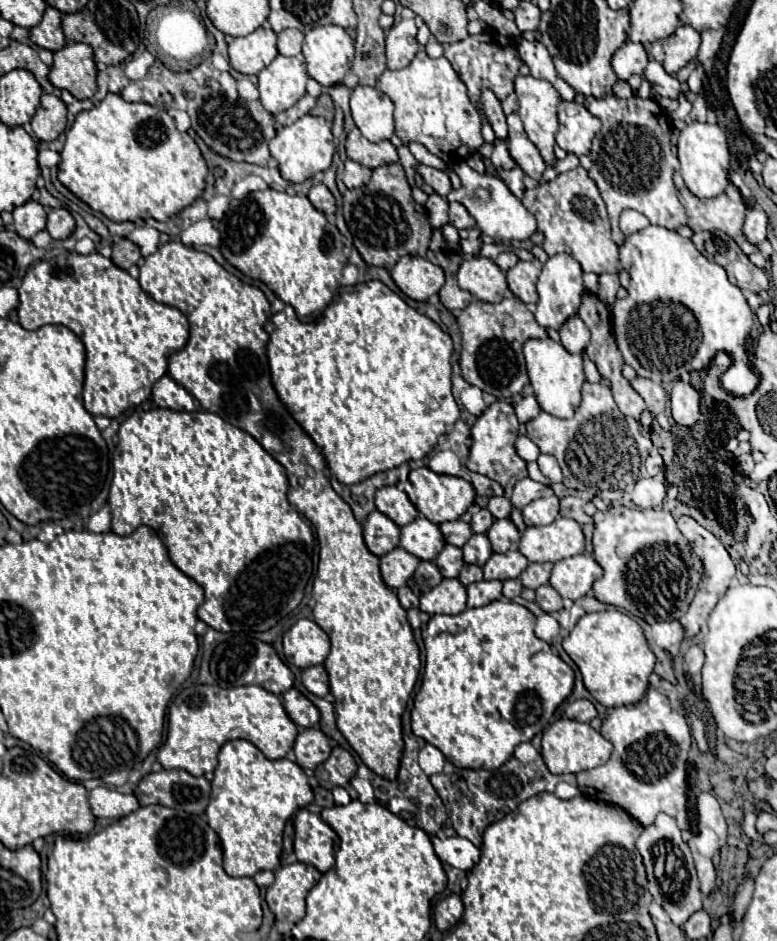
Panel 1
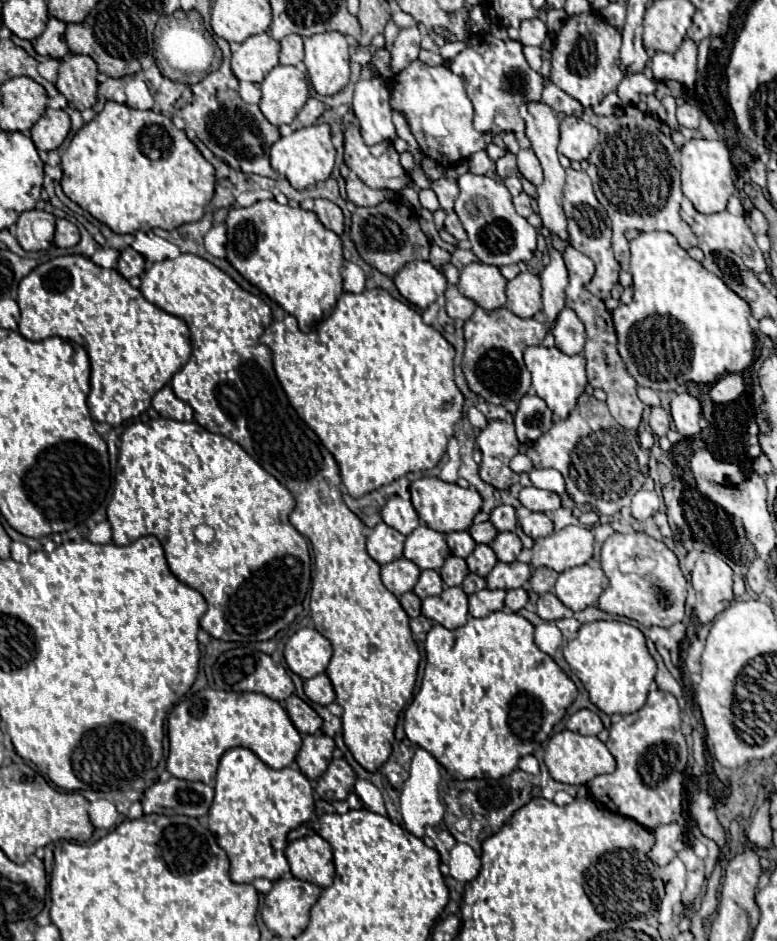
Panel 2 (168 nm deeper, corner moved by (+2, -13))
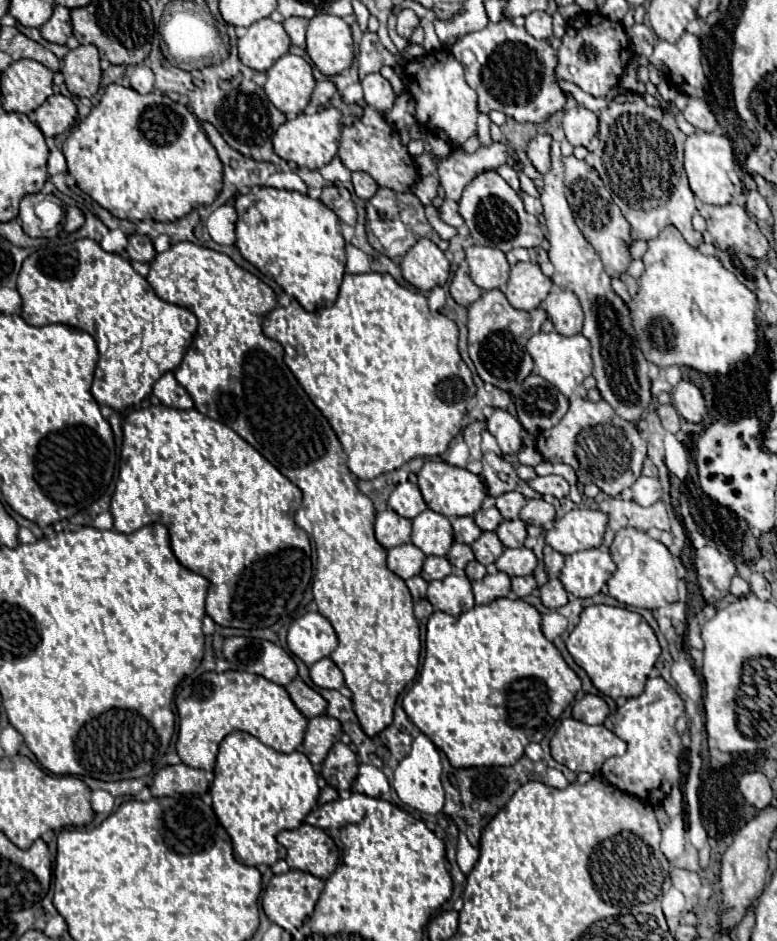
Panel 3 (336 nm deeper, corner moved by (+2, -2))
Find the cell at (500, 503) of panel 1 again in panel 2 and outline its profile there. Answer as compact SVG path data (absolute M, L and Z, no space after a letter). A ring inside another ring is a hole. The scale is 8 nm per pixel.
M497 506L491 512L491 524L499 530L499 532L515 532L517 528L517 518L515 518L515 508L513 506Z

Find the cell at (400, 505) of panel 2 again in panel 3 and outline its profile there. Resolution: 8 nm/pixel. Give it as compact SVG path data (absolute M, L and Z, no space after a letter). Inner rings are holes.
M409 481L397 485L395 491L391 493L391 497L387 499L387 503L395 513L399 513L401 517L407 517L407 519L417 517L421 511L427 509L419 487Z

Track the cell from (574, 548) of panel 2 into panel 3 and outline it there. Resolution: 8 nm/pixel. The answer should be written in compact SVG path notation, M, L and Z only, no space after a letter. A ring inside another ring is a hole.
M577 507L565 513L563 519L553 521L553 527L545 533L545 543L563 555L593 549L601 545L605 525L607 517L599 509L589 511Z

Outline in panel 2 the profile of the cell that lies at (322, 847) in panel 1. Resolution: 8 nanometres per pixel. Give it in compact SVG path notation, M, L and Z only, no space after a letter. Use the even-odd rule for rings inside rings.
M315 834L289 842L285 848L285 856L295 878L317 884L319 888L327 888L329 884L333 884L333 852L329 842L321 836Z

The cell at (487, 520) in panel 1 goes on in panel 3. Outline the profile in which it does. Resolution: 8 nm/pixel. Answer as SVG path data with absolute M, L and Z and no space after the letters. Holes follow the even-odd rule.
M495 507L477 511L477 513L473 515L473 519L475 519L475 523L477 523L477 527L479 527L481 531L495 531L497 525L503 521L501 513L499 513Z

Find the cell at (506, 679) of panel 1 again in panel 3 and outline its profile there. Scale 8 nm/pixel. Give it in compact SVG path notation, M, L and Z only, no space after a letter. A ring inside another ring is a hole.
M495 599L489 605L475 605L471 611L463 613L463 615L447 615L441 611L435 611L429 621L427 621L427 655L425 655L425 663L421 669L421 675L417 677L415 685L409 689L409 693L403 697L403 709L407 713L407 717L419 727L421 733L425 733L427 737L433 737L433 743L447 755L447 759L451 761L453 767L499 767L511 766L517 759L523 757L523 749L527 743L535 741L539 743L549 729L553 727L553 723L557 721L557 717L563 713L563 709L573 701L575 693L581 689L581 679L577 677L577 673L573 669L569 669L569 665L565 663L565 659L561 657L561 653L557 651L557 647L545 639L545 635L541 633L541 615L535 607L531 607L529 603L525 603L523 599Z

